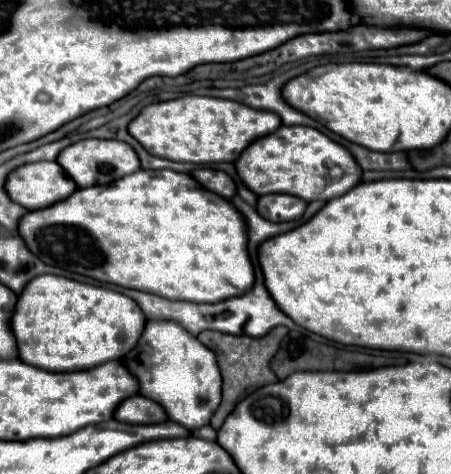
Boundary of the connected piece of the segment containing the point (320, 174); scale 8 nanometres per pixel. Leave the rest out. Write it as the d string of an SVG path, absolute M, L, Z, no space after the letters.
M280 126L274 134L252 142L234 162L234 166L242 184L256 196L278 192L304 198L306 202L326 202L342 196L362 178L362 170L356 166L356 162L352 162L352 154L310 126Z

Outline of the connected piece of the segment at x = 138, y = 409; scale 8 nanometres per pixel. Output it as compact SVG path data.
M132 396L120 402L120 406L114 410L114 418L118 422L136 422L136 424L148 424L148 422L164 422L168 416L156 402L144 398L144 396Z

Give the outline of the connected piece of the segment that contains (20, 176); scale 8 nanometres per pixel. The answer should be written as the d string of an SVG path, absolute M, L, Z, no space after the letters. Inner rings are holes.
M56 162L24 164L8 174L4 190L12 202L18 202L26 210L40 210L68 198L76 184L62 174Z

